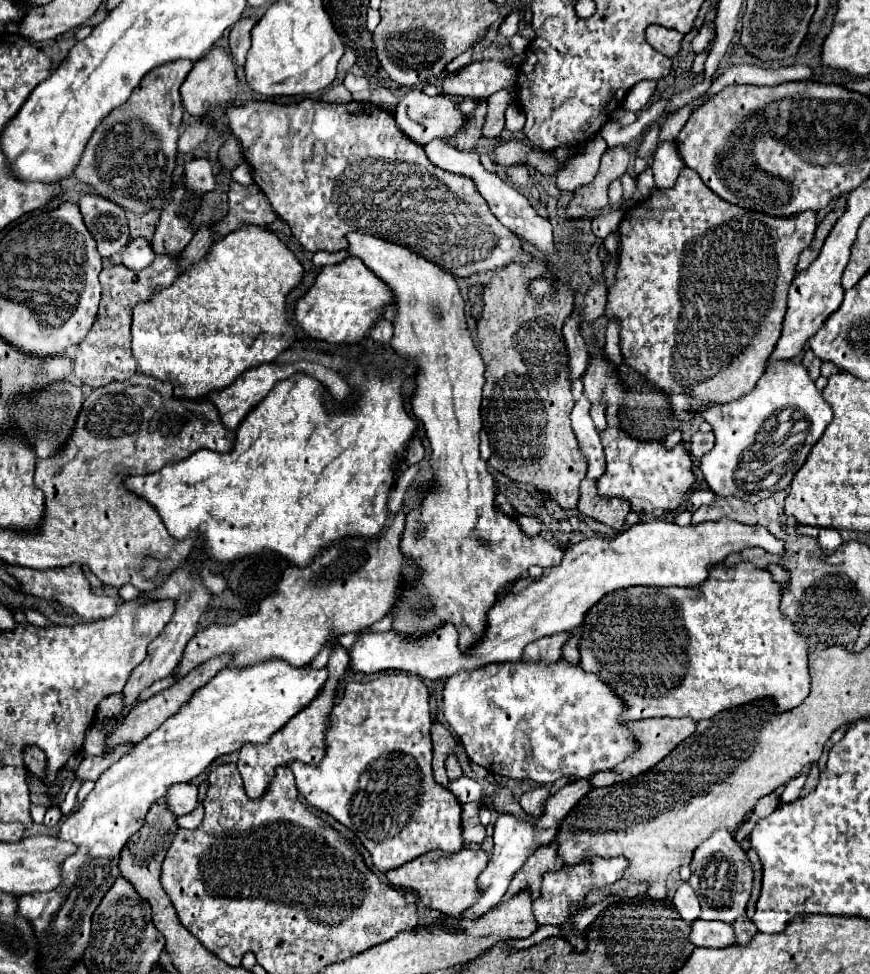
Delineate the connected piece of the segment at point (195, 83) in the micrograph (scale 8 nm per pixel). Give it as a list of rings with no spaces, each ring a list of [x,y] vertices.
[[[214,48],[206,60],[198,60],[194,62],[192,72],[186,76],[184,86],[180,88],[182,94],[182,102],[184,108],[194,116],[194,118],[204,118],[214,106],[226,106],[230,102],[234,102],[236,98],[236,72],[234,72],[234,62],[230,58],[230,54],[222,48]]]

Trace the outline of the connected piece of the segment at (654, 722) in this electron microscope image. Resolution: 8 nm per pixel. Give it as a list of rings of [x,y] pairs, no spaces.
[[[650,718],[650,720],[636,720],[636,722],[628,722],[626,730],[634,736],[636,742],[636,752],[632,756],[628,756],[622,764],[618,764],[612,770],[606,772],[596,772],[592,774],[588,780],[592,786],[612,786],[616,782],[628,780],[632,776],[638,776],[640,772],[646,772],[648,768],[652,768],[654,764],[658,764],[668,752],[672,752],[672,748],[676,748],[676,744],[680,744],[682,740],[686,740],[692,732],[694,732],[696,724],[688,718]]]

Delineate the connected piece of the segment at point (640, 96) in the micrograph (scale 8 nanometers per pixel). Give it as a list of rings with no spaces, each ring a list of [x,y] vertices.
[[[640,82],[640,84],[636,84],[636,86],[628,92],[626,102],[624,102],[624,108],[630,110],[630,112],[642,110],[642,108],[650,102],[654,90],[656,90],[656,82]]]

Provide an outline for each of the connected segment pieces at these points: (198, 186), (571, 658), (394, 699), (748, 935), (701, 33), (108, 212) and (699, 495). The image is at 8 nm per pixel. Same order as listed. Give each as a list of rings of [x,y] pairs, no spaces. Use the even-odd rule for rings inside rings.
[[[196,158],[186,164],[186,184],[196,192],[196,194],[206,194],[216,188],[216,174],[206,158]]]
[[[578,632],[571,640],[569,640],[563,647],[563,659],[567,662],[577,664],[580,661],[580,654],[578,650],[580,640],[580,632]]]
[[[382,674],[370,682],[350,682],[346,684],[346,694],[330,712],[330,730],[326,736],[328,752],[320,766],[290,768],[308,804],[350,828],[370,852],[374,866],[384,874],[428,850],[440,848],[444,852],[458,852],[462,848],[460,802],[432,776],[430,724],[428,688],[420,678]]]
[[[740,916],[736,922],[732,922],[732,928],[734,928],[738,944],[748,944],[752,940],[752,936],[758,932],[756,926],[746,916]]]
[[[710,22],[704,24],[704,26],[698,30],[698,34],[696,34],[694,42],[692,42],[694,52],[702,52],[702,50],[708,46],[708,42],[714,40],[714,36],[716,36],[716,26],[710,26]]]
[[[82,194],[78,206],[86,228],[98,242],[102,258],[112,258],[128,246],[128,220],[126,212],[118,204],[96,194]]]
[[[694,490],[690,496],[688,496],[688,504],[686,504],[686,510],[690,512],[696,512],[702,504],[710,504],[714,502],[718,496],[712,494],[712,490]]]

